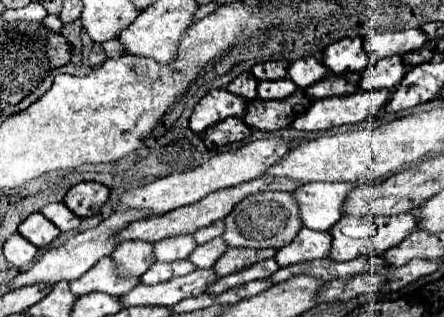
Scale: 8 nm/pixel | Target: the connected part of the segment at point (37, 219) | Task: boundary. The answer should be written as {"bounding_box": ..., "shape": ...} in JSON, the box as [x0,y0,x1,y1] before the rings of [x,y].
{"bounding_box":[18,213,60,247],"shape":[[[32,213],[26,221],[22,221],[18,233],[26,237],[30,243],[34,243],[36,247],[46,247],[56,237],[60,237],[60,231],[42,213]]]}

